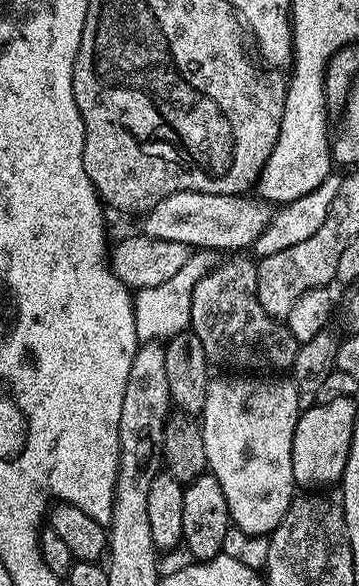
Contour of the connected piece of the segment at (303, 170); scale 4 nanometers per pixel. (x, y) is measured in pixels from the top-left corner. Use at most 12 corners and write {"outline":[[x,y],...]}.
{"outline":[[326,101],[282,112],[274,156],[256,193],[281,207],[316,191],[310,137],[326,129]]}

